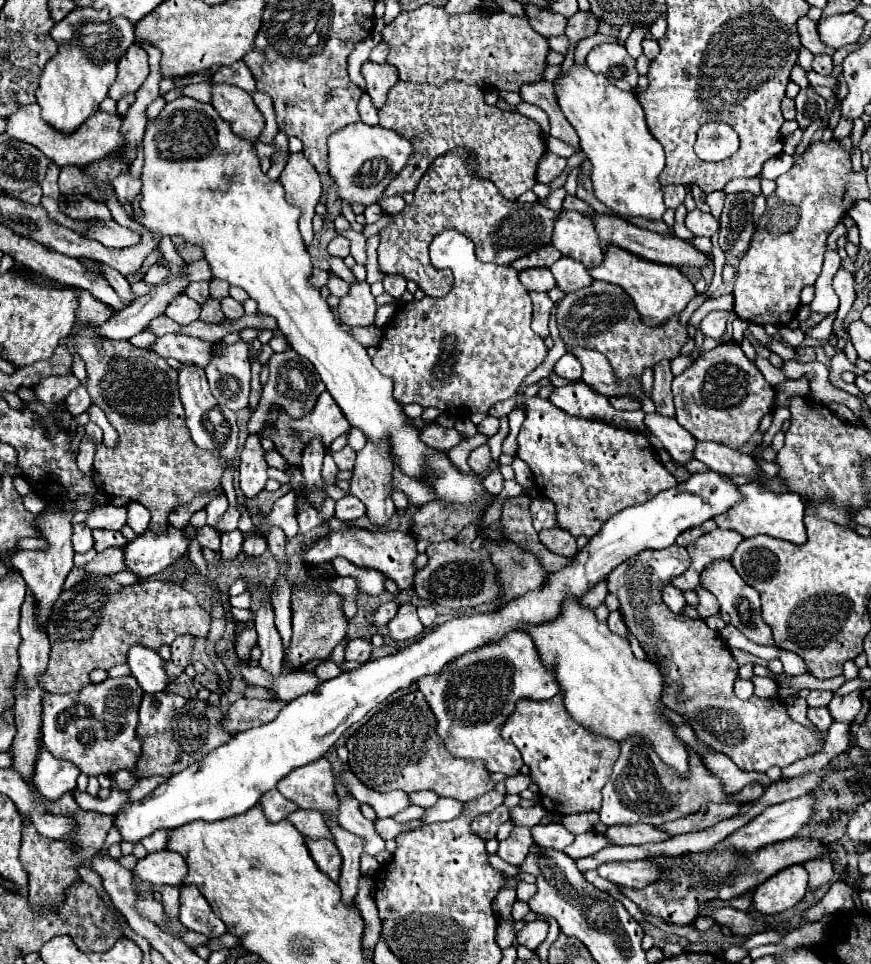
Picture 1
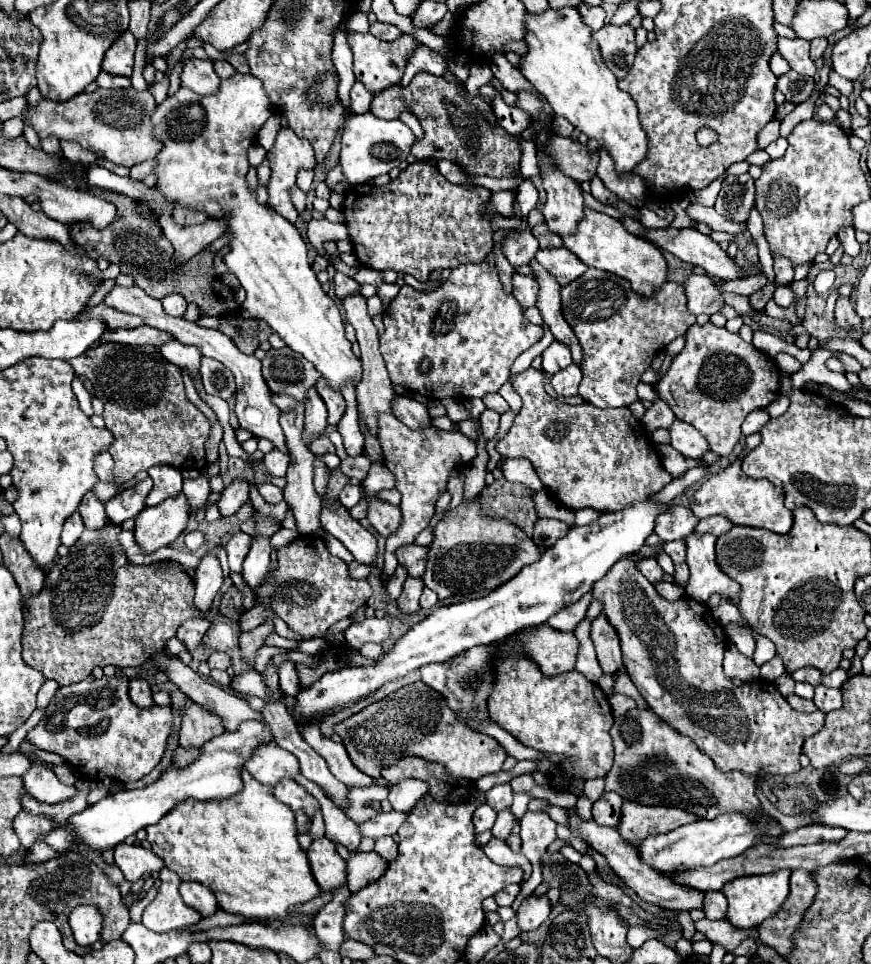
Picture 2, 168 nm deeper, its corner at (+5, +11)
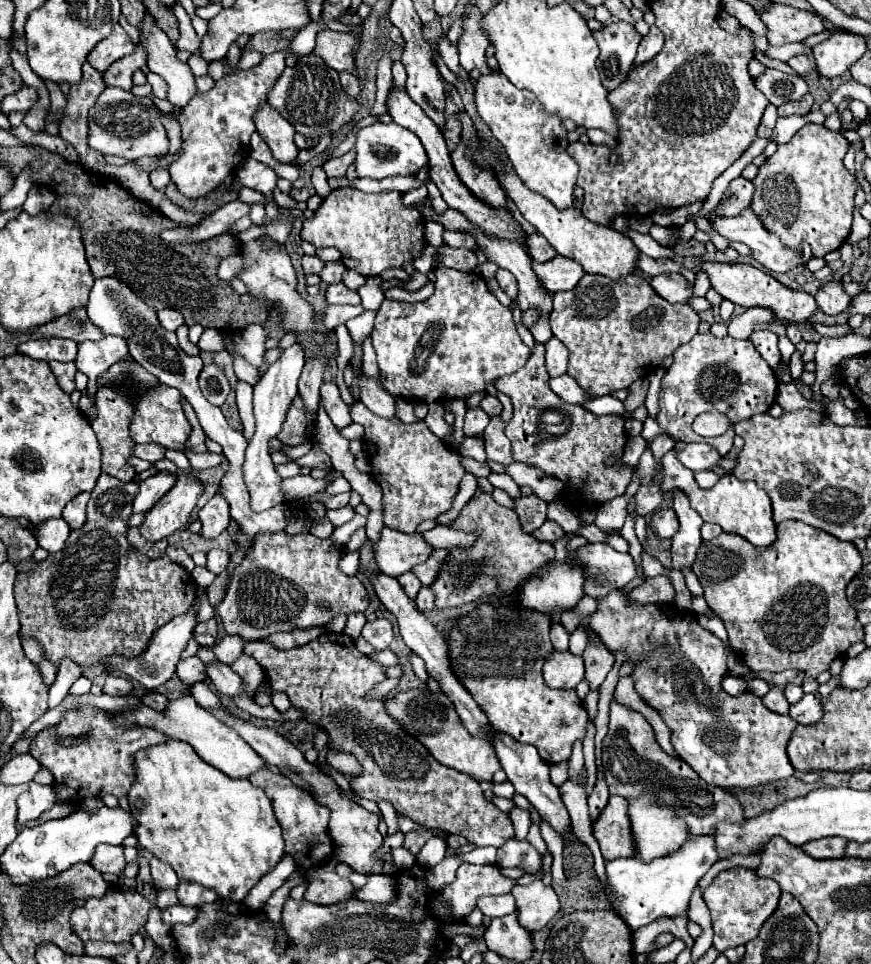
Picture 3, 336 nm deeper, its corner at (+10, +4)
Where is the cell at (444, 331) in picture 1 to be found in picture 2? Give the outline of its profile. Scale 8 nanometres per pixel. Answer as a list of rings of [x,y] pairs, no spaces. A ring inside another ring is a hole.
[[[486,261],[456,267],[448,281],[430,293],[404,285],[386,309],[384,325],[386,331],[380,337],[380,353],[386,361],[392,383],[438,400],[455,398],[461,401],[498,391],[508,381],[514,359],[538,343],[544,335],[542,327],[524,319],[522,305],[514,299],[514,295],[504,291],[498,269]]]

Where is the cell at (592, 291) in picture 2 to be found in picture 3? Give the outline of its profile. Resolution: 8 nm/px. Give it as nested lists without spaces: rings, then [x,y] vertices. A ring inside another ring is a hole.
[[[587,274],[575,290],[553,294],[553,312],[551,312],[551,330],[569,350],[567,374],[579,380],[579,384],[591,392],[593,398],[613,394],[615,390],[629,388],[635,380],[649,374],[649,370],[659,366],[667,356],[671,356],[681,344],[689,342],[697,334],[699,316],[687,304],[669,304],[639,274],[629,274],[619,280],[605,276]]]

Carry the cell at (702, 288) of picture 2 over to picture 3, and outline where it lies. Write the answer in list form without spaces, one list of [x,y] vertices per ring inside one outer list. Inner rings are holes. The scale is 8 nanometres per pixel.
[[[659,274],[651,278],[651,288],[665,300],[673,304],[687,304],[693,288],[681,274]]]

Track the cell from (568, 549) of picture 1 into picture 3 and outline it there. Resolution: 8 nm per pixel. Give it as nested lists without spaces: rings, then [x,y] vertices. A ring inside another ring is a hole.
[[[545,520],[545,524],[533,532],[533,536],[535,536],[537,540],[543,540],[543,542],[555,542],[555,540],[561,538],[563,534],[565,534],[563,528],[561,528],[557,522],[553,522],[553,520]]]

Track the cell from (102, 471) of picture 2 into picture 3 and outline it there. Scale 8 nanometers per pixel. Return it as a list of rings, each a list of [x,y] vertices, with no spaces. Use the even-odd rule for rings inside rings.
[[[101,474],[87,502],[87,522],[81,528],[71,530],[63,546],[67,550],[47,556],[47,560],[39,562],[29,572],[19,572],[15,580],[21,634],[37,638],[45,648],[45,656],[55,666],[59,666],[65,656],[77,660],[77,664],[85,668],[89,680],[101,674],[101,668],[97,668],[101,656],[109,656],[109,652],[129,652],[129,656],[135,656],[145,648],[145,640],[153,636],[155,628],[161,628],[161,624],[173,620],[173,616],[187,612],[197,596],[197,584],[183,566],[169,560],[169,556],[151,560],[129,544],[127,518],[133,512],[133,498],[137,492],[137,482],[121,482]]]

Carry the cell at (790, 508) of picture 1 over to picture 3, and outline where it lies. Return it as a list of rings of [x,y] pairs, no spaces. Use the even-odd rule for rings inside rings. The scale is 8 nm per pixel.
[[[667,452],[667,456],[662,458],[663,481],[661,489],[667,493],[674,488],[683,488],[689,494],[691,506],[699,512],[703,522],[713,522],[723,528],[723,532],[731,532],[737,536],[743,536],[755,546],[769,546],[777,538],[775,534],[775,524],[771,516],[771,500],[769,496],[757,488],[755,482],[747,480],[737,480],[733,474],[727,474],[719,478],[719,482],[711,490],[701,490],[695,484],[694,473],[677,460],[677,452]]]

